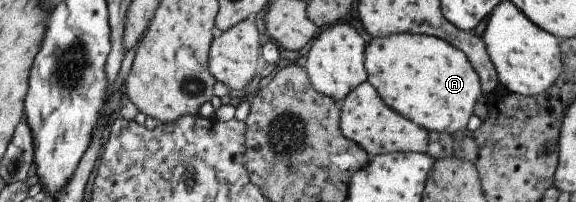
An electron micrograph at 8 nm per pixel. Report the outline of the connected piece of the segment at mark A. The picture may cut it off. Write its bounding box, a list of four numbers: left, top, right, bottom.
[363,33,481,134]

